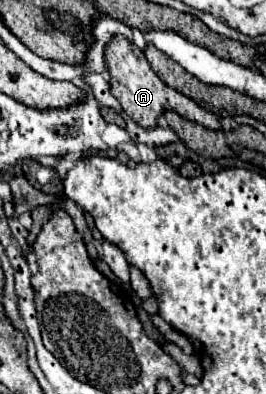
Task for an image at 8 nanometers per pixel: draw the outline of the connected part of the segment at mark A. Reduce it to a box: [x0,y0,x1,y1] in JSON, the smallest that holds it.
[105,36,223,130]

